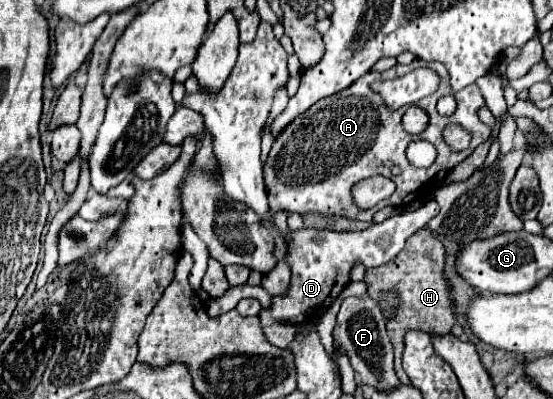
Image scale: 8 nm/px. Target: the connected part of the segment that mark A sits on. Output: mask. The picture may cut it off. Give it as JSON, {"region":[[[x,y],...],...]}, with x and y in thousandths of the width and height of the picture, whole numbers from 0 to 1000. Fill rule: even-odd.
{"region":[[[750,145],[740,165],[711,165],[696,180],[664,180],[660,190],[653,190],[642,211],[635,211],[635,221],[624,221],[620,231],[609,231],[602,241],[591,241],[584,251],[577,251],[573,261],[566,261],[555,281],[548,281],[548,291],[537,291],[515,326],[512,341],[505,341],[505,351],[494,356],[494,371],[486,381],[483,411],[479,411],[479,461],[483,461],[483,486],[486,486],[486,516],[490,516],[490,536],[497,536],[501,526],[519,526],[519,531],[580,531],[580,536],[620,536],[627,546],[642,546],[642,551],[671,551],[675,536],[682,526],[689,526],[693,516],[732,516],[740,506],[761,501],[761,491],[776,491],[783,471],[790,471],[801,446],[841,396],[848,396],[855,386],[855,376],[877,356],[888,336],[888,321],[881,311],[873,311],[863,291],[866,271],[877,266],[877,246],[870,241],[870,226],[863,211],[852,211],[837,226],[830,226],[823,236],[826,251],[826,276],[819,291],[794,291],[794,281],[787,276],[790,251],[797,241],[816,236],[816,216],[812,216],[812,185],[808,170],[797,155],[769,155],[769,165],[783,170],[794,190],[797,190],[797,216],[783,241],[761,246],[754,256],[758,271],[769,271],[776,281],[776,321],[758,336],[758,351],[772,351],[790,371],[790,401],[783,406],[783,416],[776,421],[750,421],[736,406],[732,396],[732,371],[743,351],[754,351],[754,341],[740,341],[729,316],[725,316],[725,291],[736,276],[732,266],[722,276],[703,276],[689,241],[682,231],[675,231],[671,211],[696,201],[696,195],[722,195],[732,190],[740,175],[747,175],[750,165],[765,165],[761,145]],[[812,306],[826,306],[837,311],[855,351],[852,366],[837,381],[816,381],[812,366],[801,351],[801,316]],[[678,436],[693,436],[700,446],[707,446],[718,461],[718,476],[711,481],[711,491],[703,491],[700,501],[693,501],[689,511],[653,526],[646,521],[635,476],[638,466],[667,441]]]}

